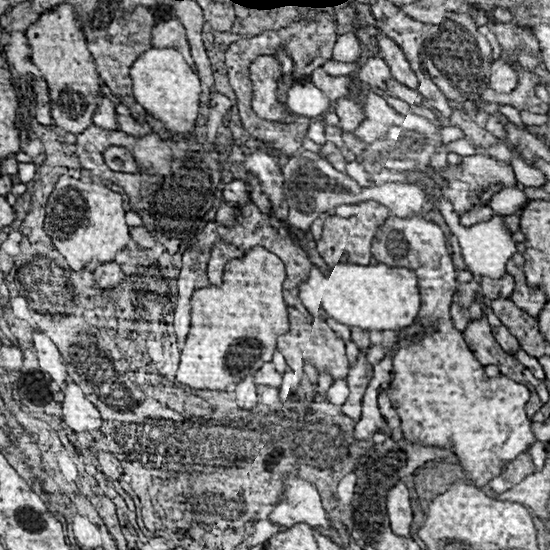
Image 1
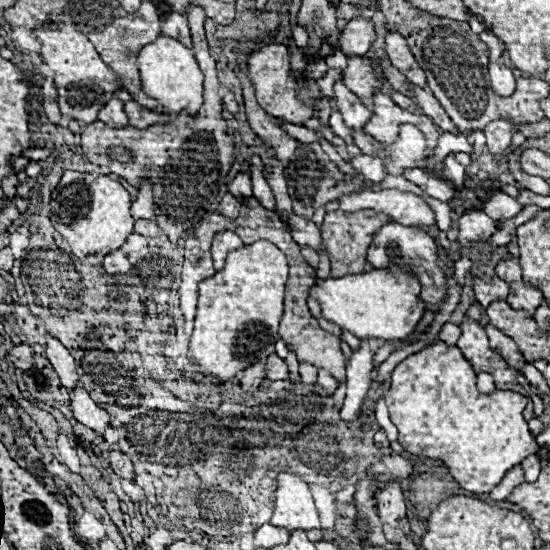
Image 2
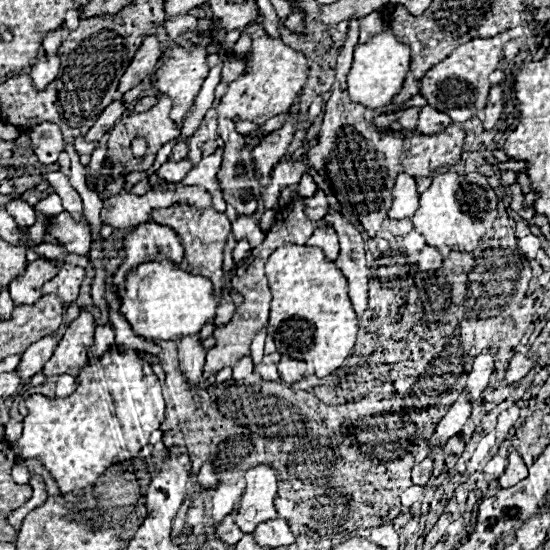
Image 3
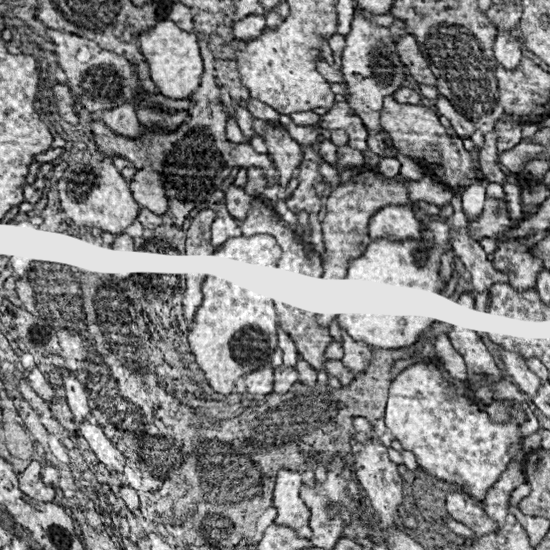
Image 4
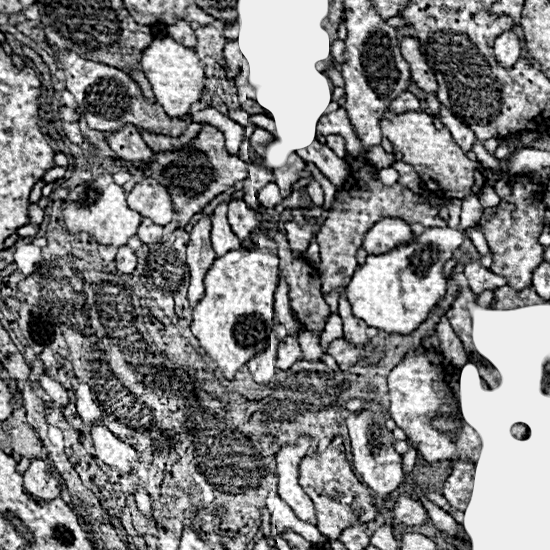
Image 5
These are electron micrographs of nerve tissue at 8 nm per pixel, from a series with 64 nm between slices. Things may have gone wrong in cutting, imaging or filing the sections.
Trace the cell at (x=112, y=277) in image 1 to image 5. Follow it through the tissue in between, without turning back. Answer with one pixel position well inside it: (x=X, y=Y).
(x=126, y=259)

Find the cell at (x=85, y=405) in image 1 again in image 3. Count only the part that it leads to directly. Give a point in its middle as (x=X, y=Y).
(x=449, y=425)

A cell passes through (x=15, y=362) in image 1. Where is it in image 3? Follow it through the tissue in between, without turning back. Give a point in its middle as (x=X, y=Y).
(x=520, y=365)

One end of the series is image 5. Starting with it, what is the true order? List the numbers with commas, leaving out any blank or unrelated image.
5, 4, 3, 2, 1

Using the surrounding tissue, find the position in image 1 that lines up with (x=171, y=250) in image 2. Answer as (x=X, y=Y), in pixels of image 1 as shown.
(x=168, y=257)

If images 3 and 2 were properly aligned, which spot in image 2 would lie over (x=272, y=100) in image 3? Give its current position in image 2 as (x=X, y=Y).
(x=277, y=100)

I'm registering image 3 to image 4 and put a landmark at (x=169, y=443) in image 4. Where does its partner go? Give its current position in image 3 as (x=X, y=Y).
(x=378, y=423)

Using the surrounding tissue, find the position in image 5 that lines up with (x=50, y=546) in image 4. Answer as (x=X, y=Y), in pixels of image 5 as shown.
(x=52, y=542)

